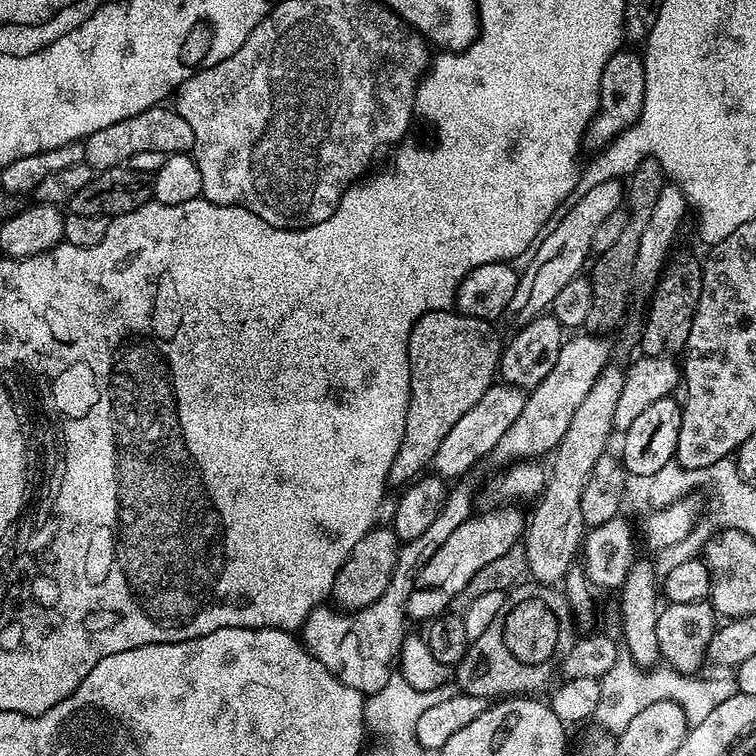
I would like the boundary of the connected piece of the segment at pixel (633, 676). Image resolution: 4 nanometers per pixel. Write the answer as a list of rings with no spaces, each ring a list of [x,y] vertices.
[[[617,655],[613,666],[600,679],[600,698],[598,700],[595,723],[611,732],[614,736],[630,726],[630,721],[647,707],[662,700],[673,700],[683,707],[689,727],[700,724],[719,706],[719,704],[739,693],[736,679],[733,675],[720,675],[720,678],[702,678],[698,674],[675,672],[667,666],[654,669],[640,668],[632,656]]]

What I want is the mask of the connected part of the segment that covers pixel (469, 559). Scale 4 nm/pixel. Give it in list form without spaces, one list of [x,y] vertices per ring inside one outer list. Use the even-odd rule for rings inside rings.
[[[504,506],[508,508],[496,508],[493,512],[484,512],[469,516],[438,550],[434,550],[434,558],[420,567],[416,573],[416,580],[412,584],[410,594],[404,603],[404,610],[409,621],[424,620],[431,622],[437,616],[449,611],[454,599],[461,590],[482,570],[482,566],[494,562],[506,550],[517,547],[521,543],[526,527],[525,513],[520,513],[516,506]]]

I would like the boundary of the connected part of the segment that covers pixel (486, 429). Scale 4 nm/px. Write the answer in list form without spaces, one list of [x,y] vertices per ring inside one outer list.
[[[494,382],[482,394],[478,402],[466,411],[455,422],[453,429],[442,440],[430,465],[431,471],[441,478],[448,476],[460,476],[478,463],[484,456],[489,457],[502,435],[509,430],[511,423],[522,412],[525,405],[526,394],[521,388],[512,387],[503,382]]]

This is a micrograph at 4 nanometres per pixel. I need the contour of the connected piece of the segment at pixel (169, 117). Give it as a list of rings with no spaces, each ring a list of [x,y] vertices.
[[[157,106],[150,110],[142,110],[142,114],[134,114],[134,118],[126,118],[122,122],[114,122],[114,126],[106,126],[106,130],[98,130],[83,141],[84,163],[89,164],[93,173],[99,174],[127,165],[134,154],[143,154],[146,150],[158,150],[165,154],[188,154],[194,149],[194,130],[190,130],[186,118],[176,112],[172,106]]]

